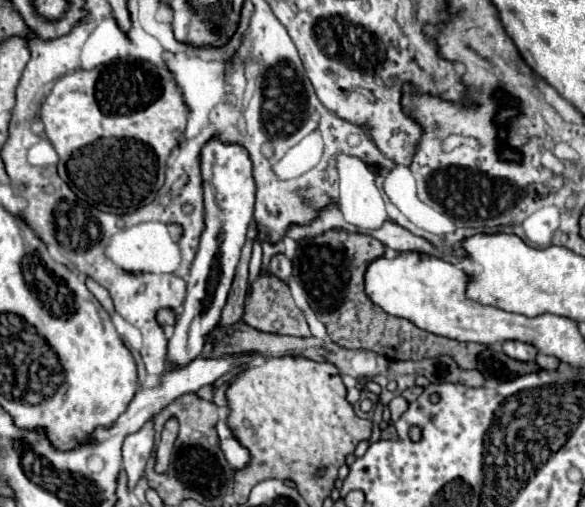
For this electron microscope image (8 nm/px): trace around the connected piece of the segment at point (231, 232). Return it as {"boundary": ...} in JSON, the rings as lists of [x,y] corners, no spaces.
{"boundary":[[[215,139],[209,141],[201,151],[201,173],[207,229],[201,235],[201,245],[189,271],[183,313],[177,319],[173,335],[169,337],[167,369],[181,369],[201,355],[205,337],[219,323],[219,315],[227,301],[227,293],[231,289],[231,281],[241,257],[241,249],[247,241],[247,229],[253,221],[255,181],[251,177],[249,153],[241,145],[223,145]]]}

